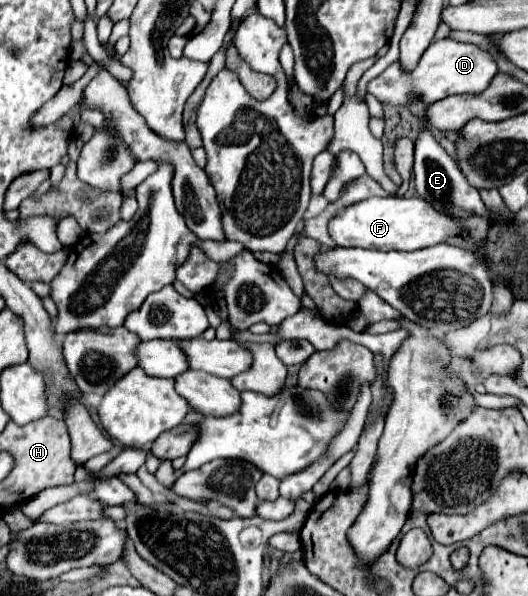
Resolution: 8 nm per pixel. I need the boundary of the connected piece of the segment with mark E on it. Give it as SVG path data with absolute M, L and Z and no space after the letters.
M411 95L407 109L411 111L413 117L419 119L421 123L421 131L417 135L415 141L415 165L413 165L413 175L415 175L415 189L419 193L419 197L423 197L425 201L429 201L431 205L435 205L437 209L447 209L451 211L455 217L465 219L469 211L477 211L483 217L487 217L485 205L479 197L479 191L473 189L473 185L467 181L467 177L461 173L457 161L453 157L447 155L447 151L439 145L439 141L435 139L429 123L427 123L427 103L421 101L419 95Z

